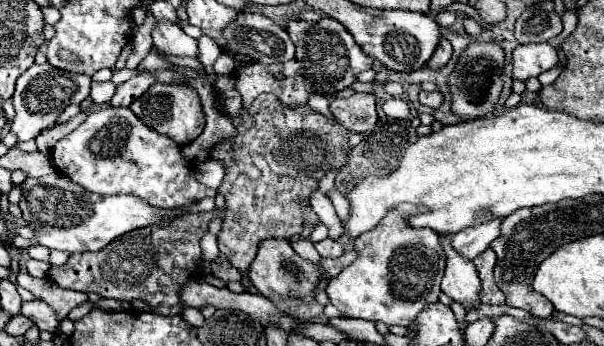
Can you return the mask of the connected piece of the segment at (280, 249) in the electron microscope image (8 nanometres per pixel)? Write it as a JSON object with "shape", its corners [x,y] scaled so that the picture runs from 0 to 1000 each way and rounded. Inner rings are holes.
{"shape":[[[454,688],[454,694],[434,694],[434,705],[427,705],[427,734],[424,751],[414,763],[414,786],[411,803],[414,815],[430,838],[434,855],[447,861],[447,867],[474,867],[474,861],[490,861],[490,867],[503,867],[507,879],[520,879],[520,827],[526,815],[530,798],[543,798],[553,803],[566,786],[566,775],[579,769],[586,751],[593,746],[593,728],[586,723],[573,723],[563,746],[540,746],[530,757],[530,775],[520,769],[517,757],[497,746],[480,699],[470,688]]]}

